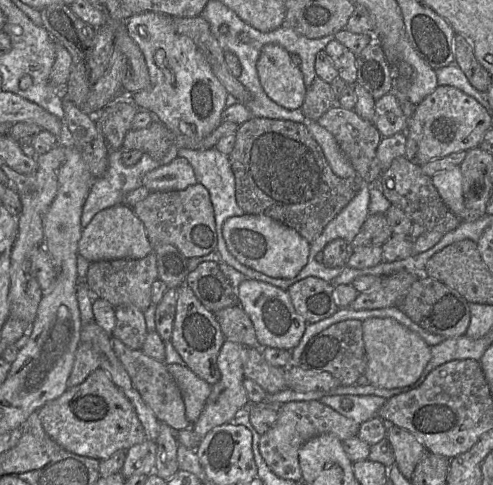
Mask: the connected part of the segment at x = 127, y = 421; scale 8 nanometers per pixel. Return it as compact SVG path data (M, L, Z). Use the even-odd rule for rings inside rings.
M99 368L83 383L68 388L37 412L43 429L59 446L70 453L99 461L147 439L132 403L114 385L108 374Z

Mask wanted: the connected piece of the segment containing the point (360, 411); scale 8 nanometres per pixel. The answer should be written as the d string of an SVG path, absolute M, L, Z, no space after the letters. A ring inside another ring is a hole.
M324 395L319 401L341 415L361 424L376 417L387 399L374 395Z

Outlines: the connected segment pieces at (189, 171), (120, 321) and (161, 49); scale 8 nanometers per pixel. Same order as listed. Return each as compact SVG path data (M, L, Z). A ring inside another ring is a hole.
M179 156L169 164L146 173L142 179L143 186L150 192L184 190L197 182L191 164Z
M120 305L115 308L115 314L112 337L131 349L141 350L148 333L144 313L134 305Z
M145 11L127 18L125 27L144 56L150 80L148 88L128 94L128 99L138 109L148 111L167 127L175 136L175 145L178 149L197 149L198 143L211 134L221 123L221 113L226 107L227 91L215 77L194 42L176 31L172 16Z

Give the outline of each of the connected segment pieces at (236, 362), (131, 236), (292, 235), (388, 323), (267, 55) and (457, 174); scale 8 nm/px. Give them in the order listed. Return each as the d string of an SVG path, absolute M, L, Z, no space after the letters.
M225 339L217 357L220 379L212 385L211 393L206 400L199 418L192 424L192 430L197 442L200 442L213 428L231 423L241 410L248 409L248 405L252 404L248 399L243 385L243 380L245 378L243 373L244 348L245 347L240 343Z
M119 204L100 211L83 228L78 250L79 254L91 263L114 259L142 259L153 251L153 246L143 222L134 210L125 204Z
M262 214L228 218L222 235L227 249L241 264L272 278L293 278L308 261L310 243L294 229Z
M368 318L362 323L367 353L364 376L379 388L394 389L415 383L431 358L430 346L415 332L392 318Z
M264 45L256 69L263 90L275 103L291 110L302 106L306 93L303 75L284 48Z
M460 167L439 172L431 177L432 182L446 206L461 221L468 220L462 192L462 173Z

